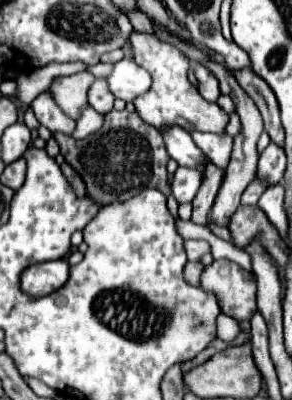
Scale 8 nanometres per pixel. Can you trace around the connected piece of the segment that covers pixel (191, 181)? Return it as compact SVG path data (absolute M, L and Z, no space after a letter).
M204 157L204 163L199 168L177 168L171 190L179 204L191 202L195 198L195 194L199 192L199 186L201 186L202 171L208 162L208 159Z

